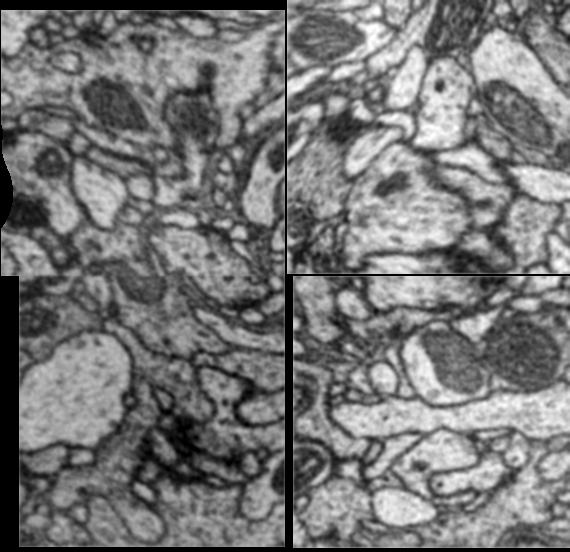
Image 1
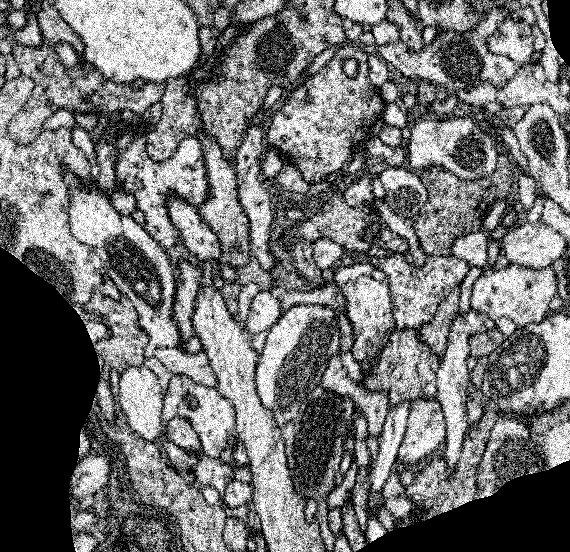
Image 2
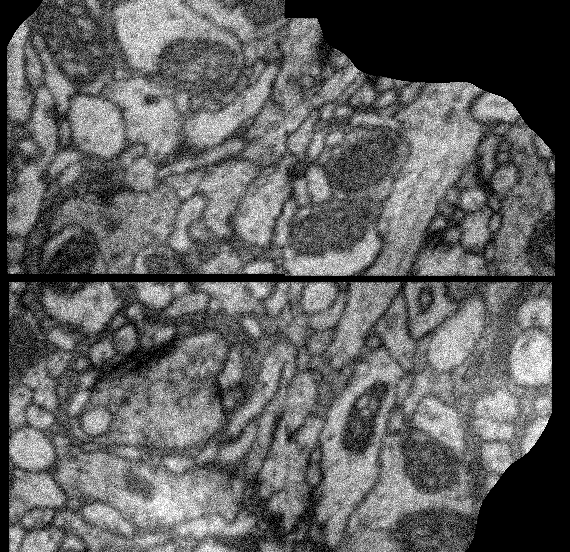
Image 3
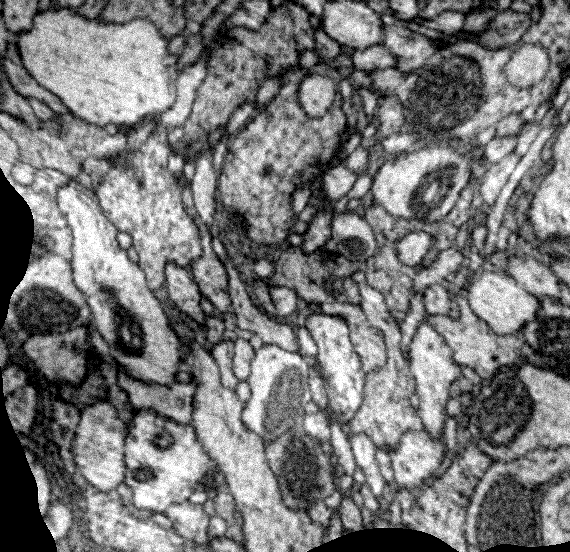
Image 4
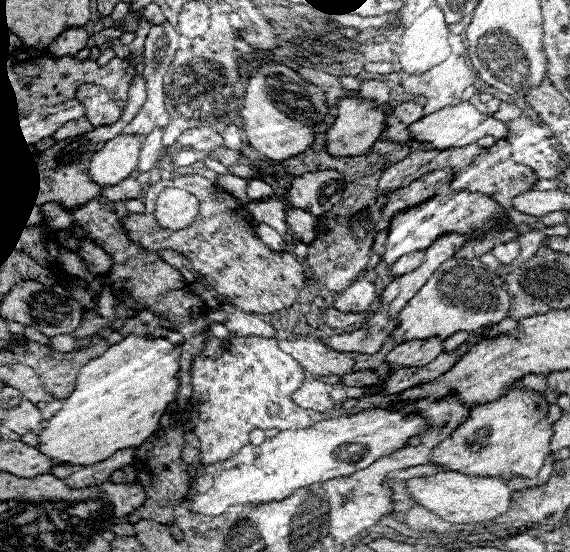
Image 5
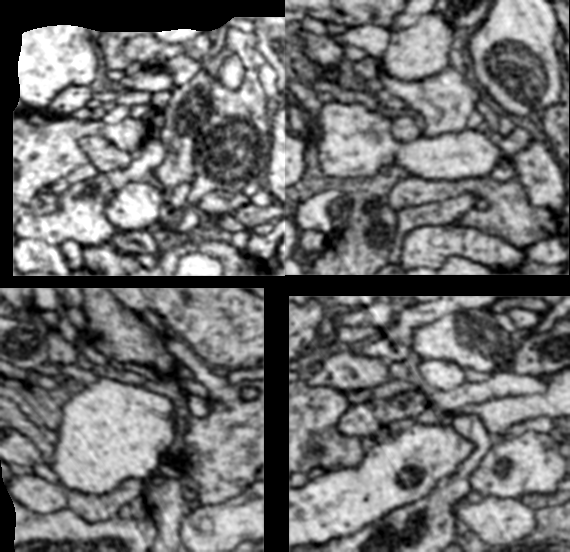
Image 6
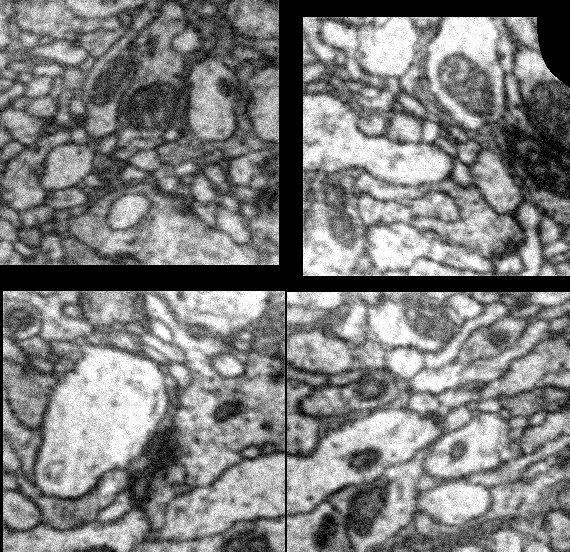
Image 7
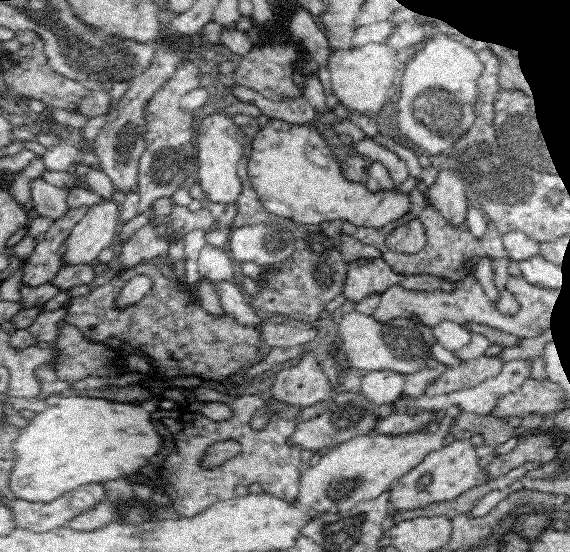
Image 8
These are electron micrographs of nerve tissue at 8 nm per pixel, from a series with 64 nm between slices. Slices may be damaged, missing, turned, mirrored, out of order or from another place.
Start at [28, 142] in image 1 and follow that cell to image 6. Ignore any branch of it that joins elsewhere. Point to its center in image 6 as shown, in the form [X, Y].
[83, 218]

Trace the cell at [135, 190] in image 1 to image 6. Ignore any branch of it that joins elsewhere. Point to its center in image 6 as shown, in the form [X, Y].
[179, 196]

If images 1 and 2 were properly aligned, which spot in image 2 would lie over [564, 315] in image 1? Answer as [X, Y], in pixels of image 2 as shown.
[350, 463]

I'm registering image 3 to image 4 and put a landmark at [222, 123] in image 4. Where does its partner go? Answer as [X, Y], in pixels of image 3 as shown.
[192, 476]

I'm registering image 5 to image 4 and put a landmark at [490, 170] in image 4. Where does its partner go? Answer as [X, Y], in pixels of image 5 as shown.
[293, 52]

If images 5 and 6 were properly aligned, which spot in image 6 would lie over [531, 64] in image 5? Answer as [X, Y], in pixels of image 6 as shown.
[551, 82]

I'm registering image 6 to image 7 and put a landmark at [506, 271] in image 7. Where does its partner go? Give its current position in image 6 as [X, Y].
[541, 261]

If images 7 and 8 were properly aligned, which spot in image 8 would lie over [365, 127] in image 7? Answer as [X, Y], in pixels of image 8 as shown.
[343, 174]

